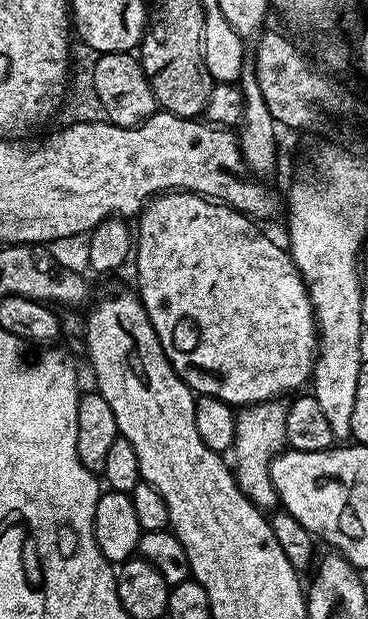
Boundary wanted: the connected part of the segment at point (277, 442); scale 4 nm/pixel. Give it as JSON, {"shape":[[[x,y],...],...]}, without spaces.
{"shape":[[[280,399],[265,400],[244,407],[236,415],[233,454],[236,454],[237,460],[233,462],[234,476],[245,496],[262,510],[274,509],[279,502],[271,482],[269,466],[273,457],[286,447],[286,410],[286,403]]]}

